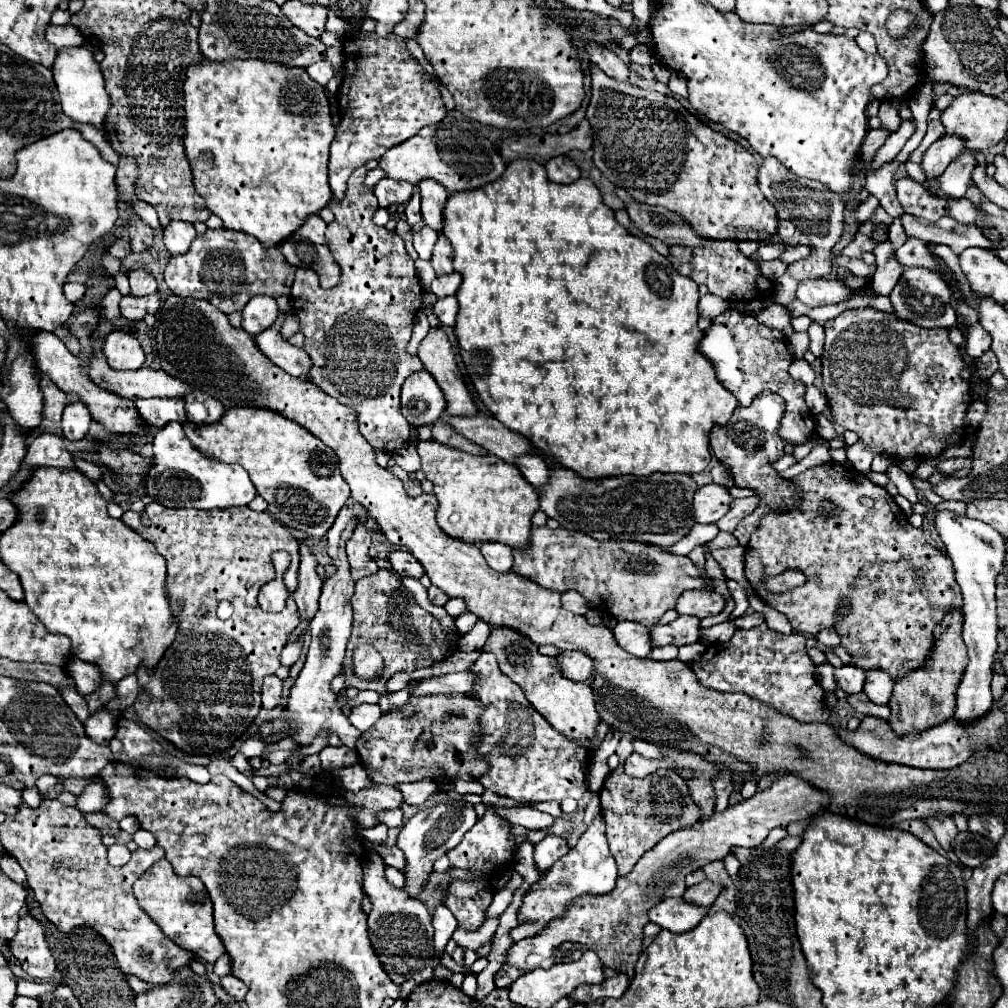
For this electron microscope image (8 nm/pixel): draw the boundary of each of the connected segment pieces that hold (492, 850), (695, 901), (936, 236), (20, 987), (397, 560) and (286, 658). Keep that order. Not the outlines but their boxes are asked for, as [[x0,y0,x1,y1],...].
[[447,806,517,898],[683,880,721,906],[899,212,993,254],[17,979,57,997],[389,550,423,578],[281,636,303,666]]

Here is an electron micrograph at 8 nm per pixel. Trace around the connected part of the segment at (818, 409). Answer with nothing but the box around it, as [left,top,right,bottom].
[805,386,827,414]

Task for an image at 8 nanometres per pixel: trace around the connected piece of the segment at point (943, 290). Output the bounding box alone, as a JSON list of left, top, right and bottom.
[889,268,957,328]

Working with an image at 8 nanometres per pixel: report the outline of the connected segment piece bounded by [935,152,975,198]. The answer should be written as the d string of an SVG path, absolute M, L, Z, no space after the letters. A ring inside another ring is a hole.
M965 152L955 162L951 162L935 182L945 196L963 198L967 190L967 182L971 180L973 168L975 168L975 158L969 152Z

